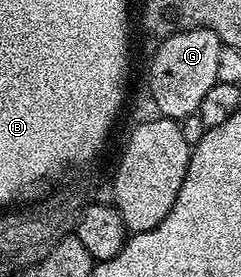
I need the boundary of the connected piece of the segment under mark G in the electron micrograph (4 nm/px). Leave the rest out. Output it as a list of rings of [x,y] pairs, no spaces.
[[[189,28],[186,32],[178,32],[174,36],[163,39],[160,46],[152,54],[152,63],[148,66],[148,90],[152,93],[152,102],[156,105],[155,113],[166,118],[184,119],[197,113],[199,104],[205,99],[206,92],[217,84],[218,56],[222,43],[214,32]]]

